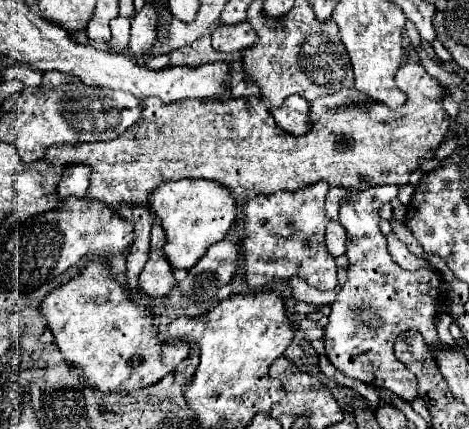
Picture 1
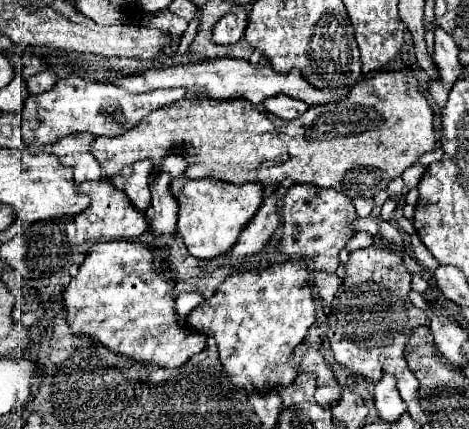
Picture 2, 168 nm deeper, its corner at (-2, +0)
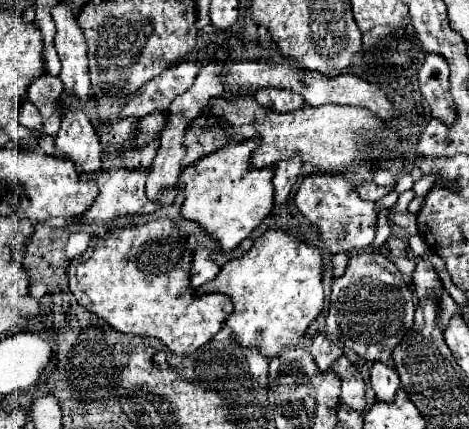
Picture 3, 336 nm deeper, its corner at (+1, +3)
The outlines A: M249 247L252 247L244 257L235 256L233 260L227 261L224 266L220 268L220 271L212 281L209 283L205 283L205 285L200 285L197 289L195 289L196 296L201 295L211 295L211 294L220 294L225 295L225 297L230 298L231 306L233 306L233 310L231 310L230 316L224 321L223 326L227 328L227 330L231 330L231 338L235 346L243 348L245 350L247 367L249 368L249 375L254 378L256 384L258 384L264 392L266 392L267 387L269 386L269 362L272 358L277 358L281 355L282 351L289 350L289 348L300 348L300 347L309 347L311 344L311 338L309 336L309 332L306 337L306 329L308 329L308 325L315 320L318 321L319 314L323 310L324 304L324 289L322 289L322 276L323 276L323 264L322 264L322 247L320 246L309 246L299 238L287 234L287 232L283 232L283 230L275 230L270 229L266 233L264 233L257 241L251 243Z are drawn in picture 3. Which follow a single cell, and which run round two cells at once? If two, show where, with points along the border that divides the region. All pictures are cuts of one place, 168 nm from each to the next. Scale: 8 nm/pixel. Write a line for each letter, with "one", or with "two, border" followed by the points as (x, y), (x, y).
A: two, border (246, 351), (248, 349), (255, 349), (269, 361)

